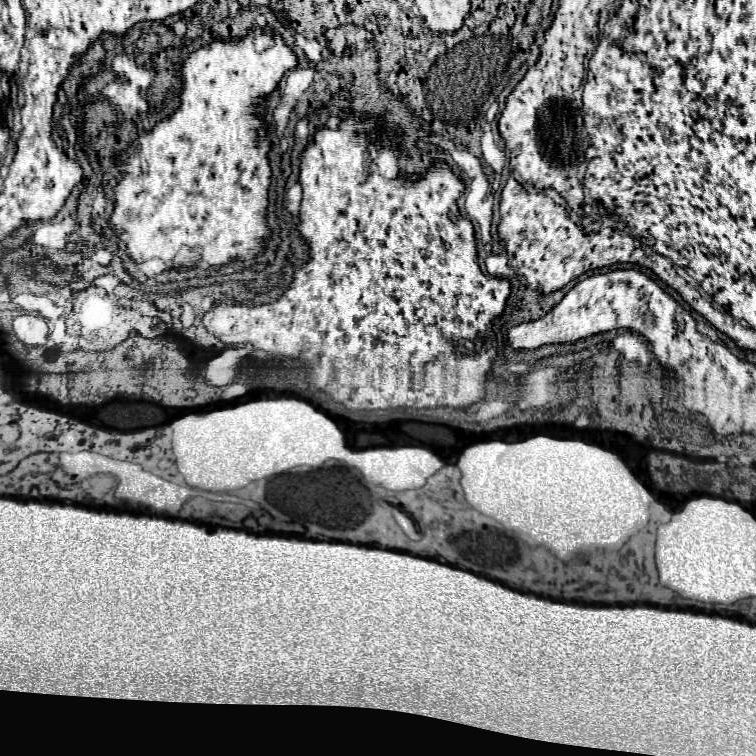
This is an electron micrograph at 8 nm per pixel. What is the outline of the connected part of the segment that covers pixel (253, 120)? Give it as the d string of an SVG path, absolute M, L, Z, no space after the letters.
M245 36L237 42L211 42L207 48L199 48L197 52L193 52L181 68L183 74L183 94L181 94L181 106L165 120L161 120L151 132L143 134L139 138L139 152L133 158L127 158L121 166L121 172L125 172L123 180L115 186L115 210L111 216L111 226L115 228L115 232L119 234L121 240L125 240L127 244L127 254L135 260L135 262L143 262L147 258L161 258L163 262L167 262L171 268L185 268L185 266L195 266L199 260L205 260L209 264L209 268L219 268L223 264L227 264L229 260L237 258L237 260L249 260L255 258L261 252L261 244L263 240L269 236L267 224L265 224L265 212L267 212L267 190L271 184L271 168L269 168L269 160L267 160L267 152L269 152L269 140L265 138L265 132L261 130L265 126L265 122L261 118L257 118L257 112L263 114L263 106L255 106L261 104L261 98L269 96L281 76L289 70L297 66L297 56L293 54L293 50L289 50L285 46L283 40L273 40L273 44L269 44L265 50L257 50L255 46L255 36Z

